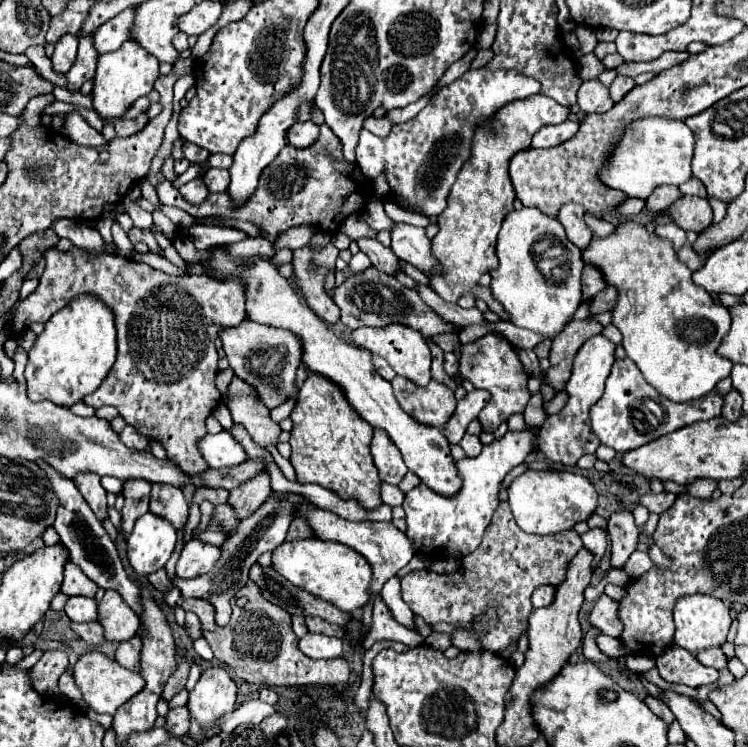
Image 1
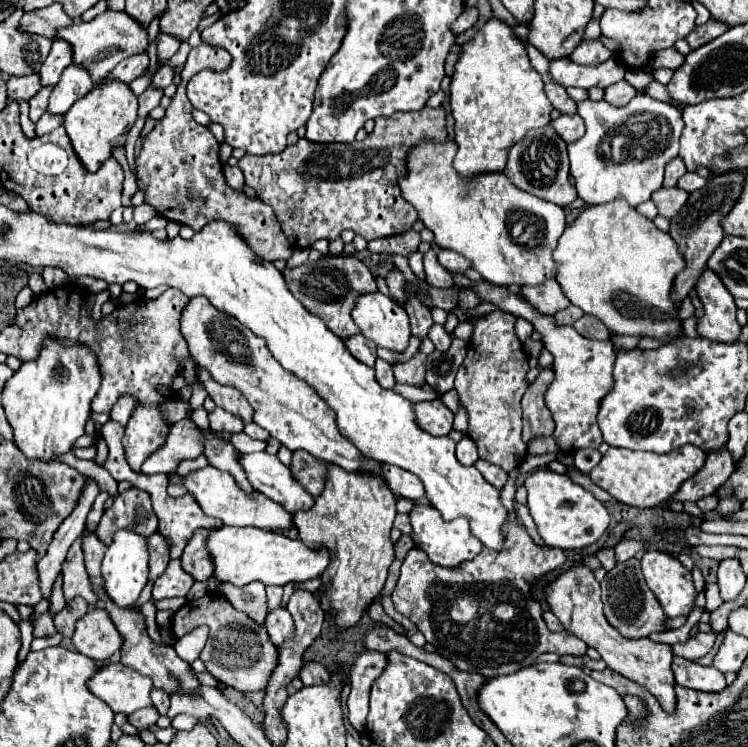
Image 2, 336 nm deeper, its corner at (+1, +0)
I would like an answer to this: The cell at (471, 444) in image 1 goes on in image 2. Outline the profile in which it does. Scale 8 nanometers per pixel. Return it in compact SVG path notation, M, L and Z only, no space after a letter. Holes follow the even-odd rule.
M464 436L458 444L456 444L456 458L460 464L464 466L474 466L476 460L478 460L478 450L476 450L476 444Z

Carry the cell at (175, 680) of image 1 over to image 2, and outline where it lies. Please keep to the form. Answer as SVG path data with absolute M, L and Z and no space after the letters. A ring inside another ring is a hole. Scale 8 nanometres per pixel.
M152 706L152 708L138 710L136 714L130 714L130 716L128 716L128 722L130 722L134 728L138 728L138 730L146 730L148 726L156 724L156 720L158 720L158 712L156 712L154 706Z

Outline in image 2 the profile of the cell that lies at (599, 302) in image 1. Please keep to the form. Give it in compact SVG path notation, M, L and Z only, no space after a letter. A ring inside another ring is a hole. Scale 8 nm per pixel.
M568 306L566 310L560 310L556 316L554 316L554 322L558 322L558 326L572 326L578 318L582 318L582 310L576 308L576 306Z

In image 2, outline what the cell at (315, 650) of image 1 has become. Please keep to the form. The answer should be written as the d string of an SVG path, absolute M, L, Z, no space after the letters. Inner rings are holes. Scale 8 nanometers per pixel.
M278 608L278 610L268 612L266 630L268 630L268 636L274 642L274 646L282 646L282 642L294 632L294 624L292 624L292 618L290 618L288 610Z

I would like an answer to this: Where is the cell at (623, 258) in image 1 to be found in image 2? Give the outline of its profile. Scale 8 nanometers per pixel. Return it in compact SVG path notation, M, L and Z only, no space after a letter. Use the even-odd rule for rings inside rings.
M624 198L584 208L578 218L566 226L562 238L558 238L554 262L558 266L556 280L568 300L584 310L584 314L600 318L612 332L642 338L654 336L660 340L664 340L664 336L672 336L672 340L682 336L680 322L676 320L678 308L674 308L670 300L670 286L676 274L684 268L684 260L668 232L658 230L650 218L638 214L638 210L632 208Z

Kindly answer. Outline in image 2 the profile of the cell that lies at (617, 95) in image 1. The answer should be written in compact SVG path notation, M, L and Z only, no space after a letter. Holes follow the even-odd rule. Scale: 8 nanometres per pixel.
M626 80L616 82L614 86L608 86L604 90L604 100L610 102L610 104L614 104L614 106L622 106L622 104L630 102L634 96L636 96L636 90Z

